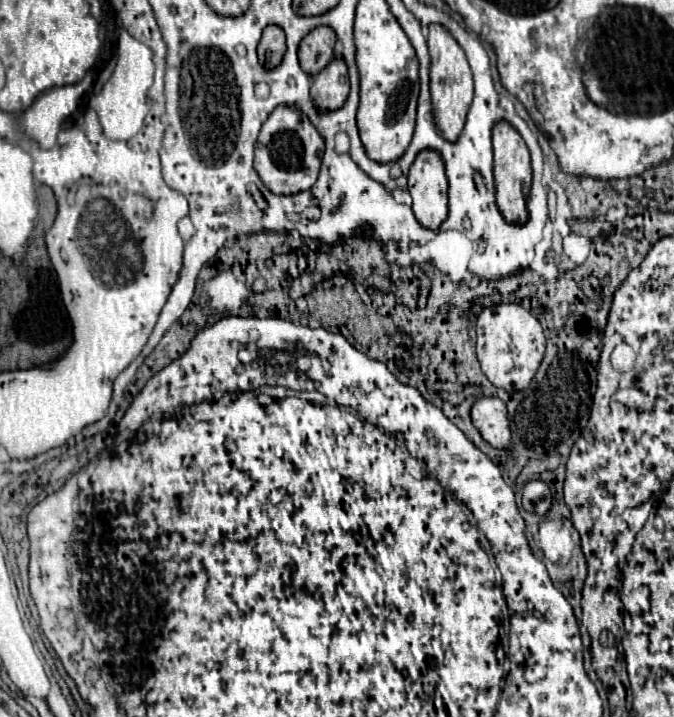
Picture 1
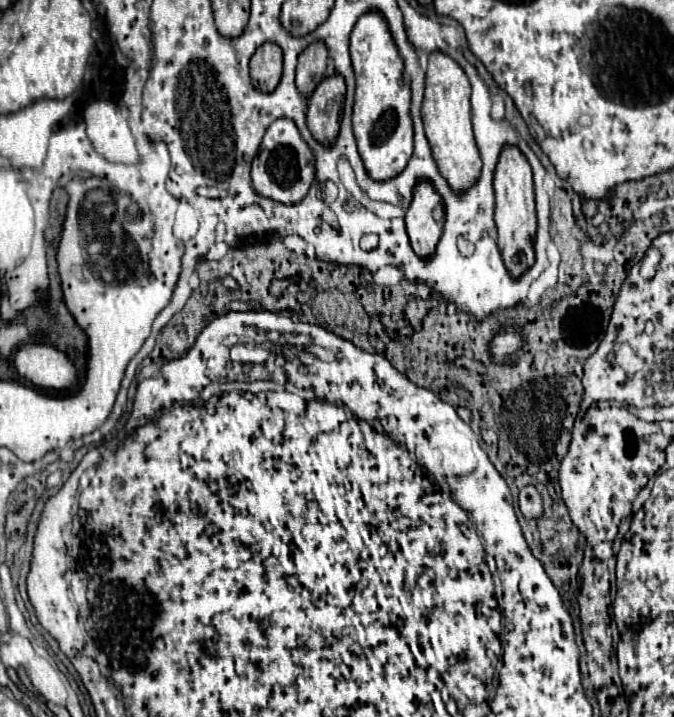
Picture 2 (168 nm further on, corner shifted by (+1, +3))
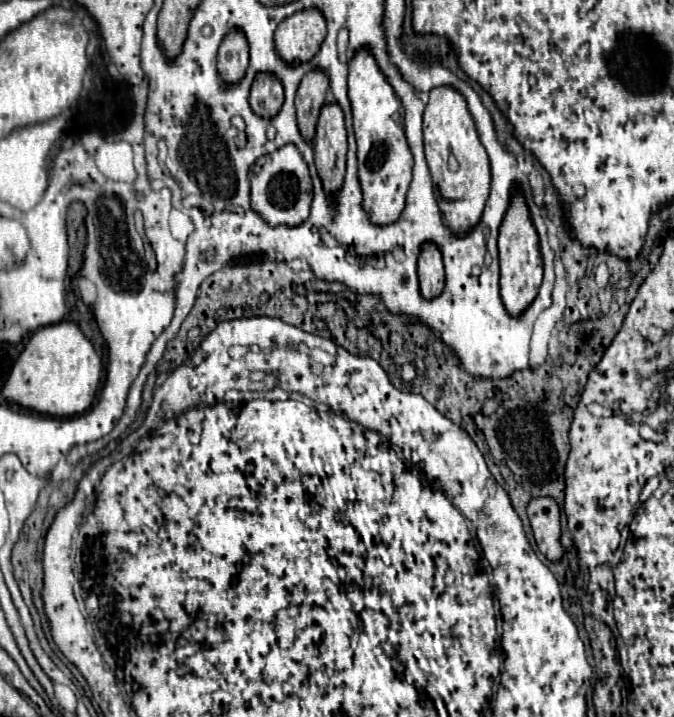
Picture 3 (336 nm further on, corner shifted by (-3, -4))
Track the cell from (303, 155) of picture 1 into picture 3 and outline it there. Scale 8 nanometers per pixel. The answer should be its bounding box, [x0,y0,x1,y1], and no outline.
[250,144,312,226]

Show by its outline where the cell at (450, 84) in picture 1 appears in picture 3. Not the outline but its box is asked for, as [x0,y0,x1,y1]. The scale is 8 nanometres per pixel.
[424,86,490,234]

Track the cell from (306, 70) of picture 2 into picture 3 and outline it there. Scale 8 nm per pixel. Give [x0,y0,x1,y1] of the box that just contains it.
[296,70,328,142]

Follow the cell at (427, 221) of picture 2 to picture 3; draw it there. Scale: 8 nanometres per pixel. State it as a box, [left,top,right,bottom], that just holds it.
[418,244,444,300]

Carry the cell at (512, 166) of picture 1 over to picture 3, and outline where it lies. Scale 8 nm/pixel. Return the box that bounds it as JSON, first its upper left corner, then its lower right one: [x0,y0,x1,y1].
[498,194,542,316]

